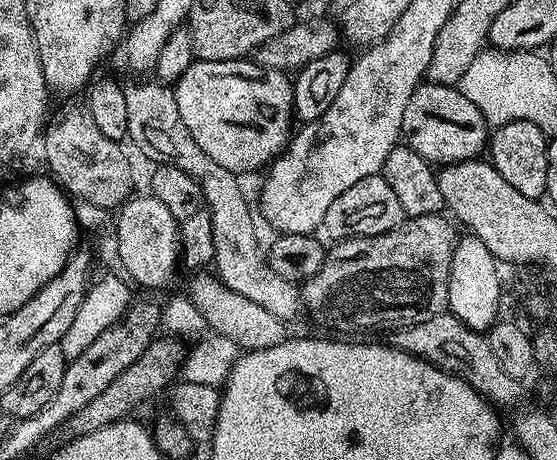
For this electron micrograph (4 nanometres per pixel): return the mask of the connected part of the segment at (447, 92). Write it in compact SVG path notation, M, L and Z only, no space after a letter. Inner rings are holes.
M423 82L412 98L408 98L408 106L404 106L402 136L405 143L434 166L452 164L455 160L479 159L487 151L491 131L484 114L464 98L458 86Z

